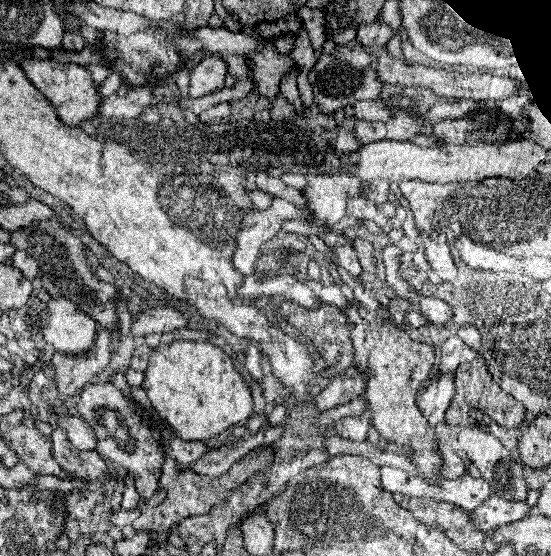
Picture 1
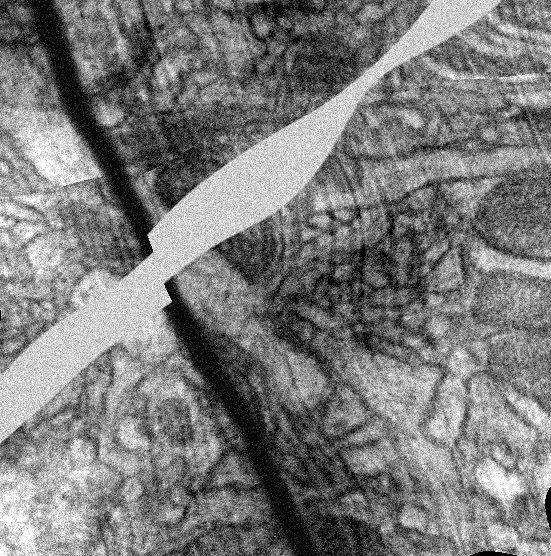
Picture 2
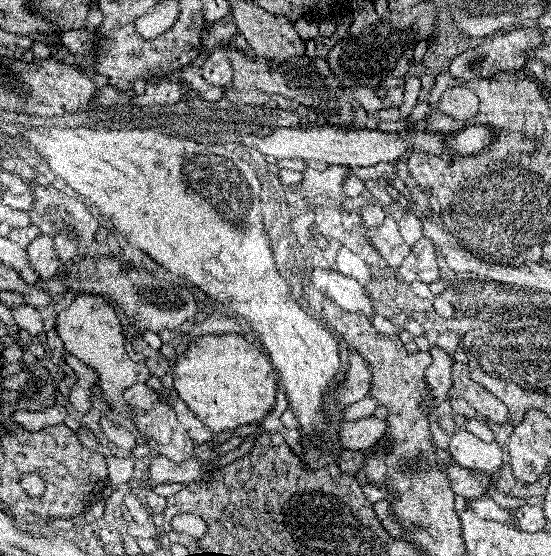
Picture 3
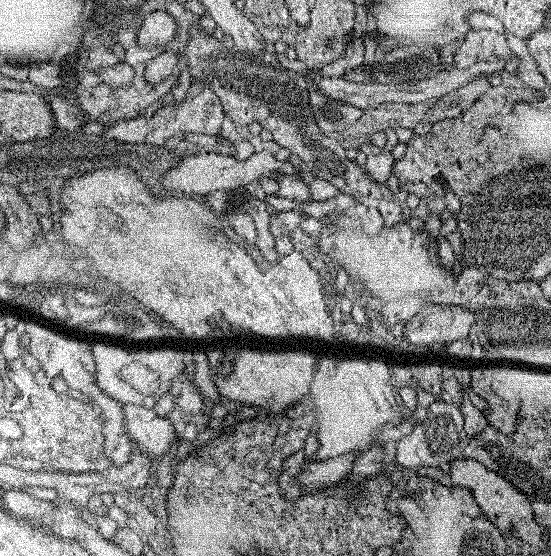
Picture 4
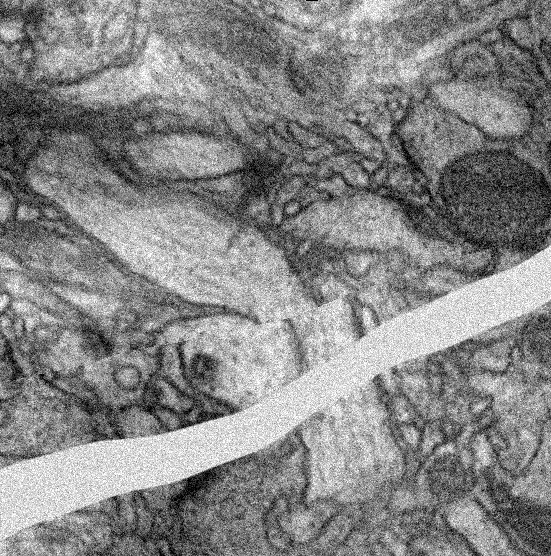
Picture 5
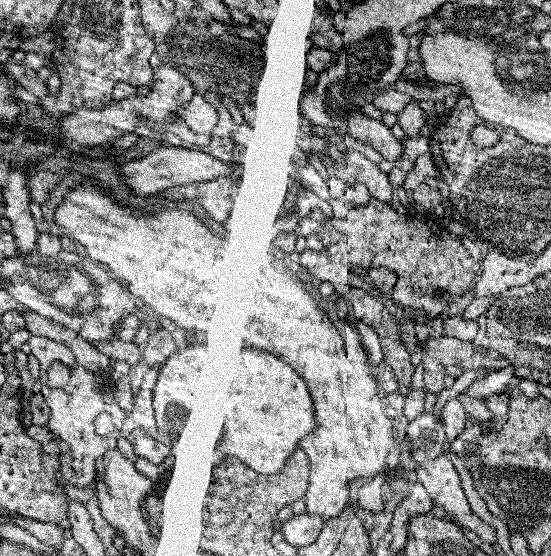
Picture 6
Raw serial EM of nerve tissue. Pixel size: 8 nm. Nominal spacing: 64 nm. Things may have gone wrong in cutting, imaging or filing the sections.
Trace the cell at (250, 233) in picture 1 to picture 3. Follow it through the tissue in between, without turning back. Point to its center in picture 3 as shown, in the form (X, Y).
(330, 183)

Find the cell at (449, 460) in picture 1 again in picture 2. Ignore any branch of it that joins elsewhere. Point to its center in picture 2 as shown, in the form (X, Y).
(482, 513)

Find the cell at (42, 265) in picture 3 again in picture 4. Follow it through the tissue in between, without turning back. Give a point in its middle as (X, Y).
(29, 266)

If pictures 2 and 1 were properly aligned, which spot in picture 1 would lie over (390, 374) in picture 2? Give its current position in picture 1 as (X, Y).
(401, 349)

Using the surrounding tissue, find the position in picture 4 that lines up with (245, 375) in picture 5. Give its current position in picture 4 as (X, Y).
(272, 375)

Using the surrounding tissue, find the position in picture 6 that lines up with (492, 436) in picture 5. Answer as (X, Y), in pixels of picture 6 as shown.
(465, 404)

